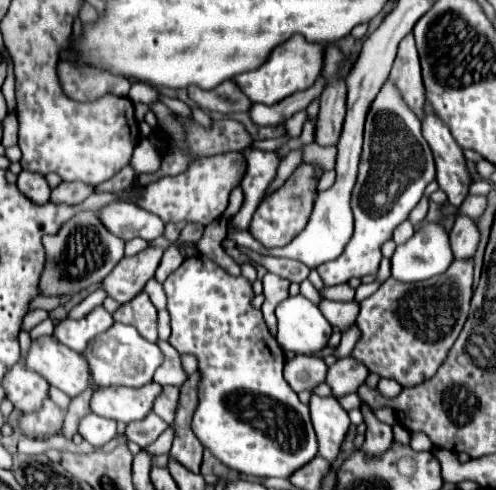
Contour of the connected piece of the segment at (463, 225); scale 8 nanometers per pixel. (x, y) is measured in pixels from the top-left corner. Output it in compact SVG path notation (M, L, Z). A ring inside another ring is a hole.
M459 216L449 232L449 240L455 260L467 260L469 256L473 256L479 242L479 230L475 228L475 220Z

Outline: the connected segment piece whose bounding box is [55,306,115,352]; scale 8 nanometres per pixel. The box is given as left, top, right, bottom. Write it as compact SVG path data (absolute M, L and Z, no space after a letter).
M99 306L81 320L65 318L55 328L55 338L75 352L85 352L89 340L93 340L101 332L109 330L113 326L113 322L115 322L113 316L103 306Z

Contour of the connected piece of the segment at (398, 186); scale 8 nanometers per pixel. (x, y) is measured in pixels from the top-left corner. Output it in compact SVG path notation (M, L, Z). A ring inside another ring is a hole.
M387 80L367 112L365 144L351 198L355 232L337 260L325 262L317 268L325 286L349 282L353 276L375 274L383 258L381 246L393 238L393 230L409 216L413 206L421 200L425 186L433 180L435 162L427 140L421 136L421 120L407 106L397 86Z

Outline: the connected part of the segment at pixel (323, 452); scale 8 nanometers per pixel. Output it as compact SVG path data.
M313 394L309 408L313 428L319 440L319 456L323 456L327 462L335 462L349 432L351 420L341 404L333 398L321 398Z

